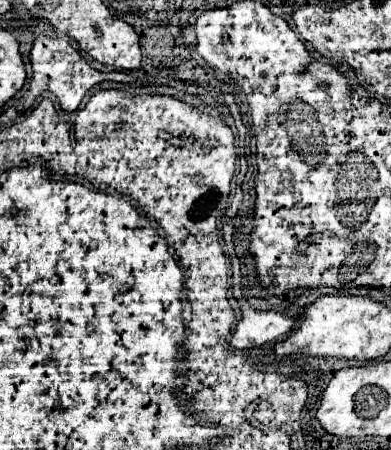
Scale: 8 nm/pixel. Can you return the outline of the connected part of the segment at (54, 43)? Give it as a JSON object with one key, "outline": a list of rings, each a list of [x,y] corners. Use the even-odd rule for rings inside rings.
{"outline":[[[37,36],[37,38],[33,40],[29,58],[32,66],[32,76],[29,89],[25,95],[16,102],[16,109],[20,112],[28,110],[34,103],[36,97],[38,97],[38,94],[43,94],[43,92],[53,94],[53,96],[59,100],[59,106],[61,106],[65,112],[73,112],[73,110],[79,108],[83,96],[85,96],[93,86],[109,80],[109,76],[111,76],[111,74],[103,74],[103,72],[93,70],[93,68],[79,56],[79,52],[75,52],[73,44],[71,44],[69,40],[63,40],[61,36],[57,36],[57,38]]]}

